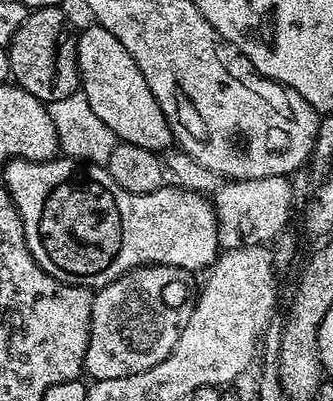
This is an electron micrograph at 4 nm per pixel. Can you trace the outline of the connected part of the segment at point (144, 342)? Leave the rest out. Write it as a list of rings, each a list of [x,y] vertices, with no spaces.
[[[138,265],[111,284],[96,290],[93,293],[93,318],[89,324],[89,346],[85,352],[84,372],[90,373],[93,381],[119,379],[129,373],[147,371],[167,359],[181,338],[183,313],[181,317],[180,311],[169,305],[165,298],[165,288],[174,285],[177,289],[185,289],[189,285],[189,277],[186,270],[176,269],[174,265]]]

